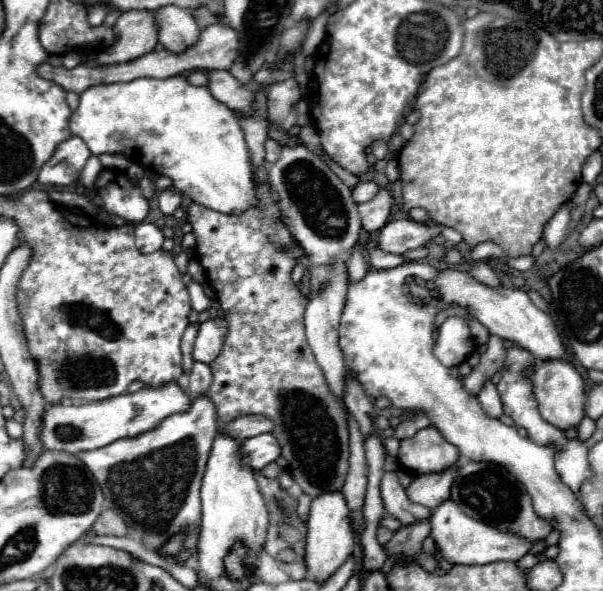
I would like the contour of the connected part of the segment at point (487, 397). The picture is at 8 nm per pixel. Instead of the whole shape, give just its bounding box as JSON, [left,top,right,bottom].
[477,380,503,418]

